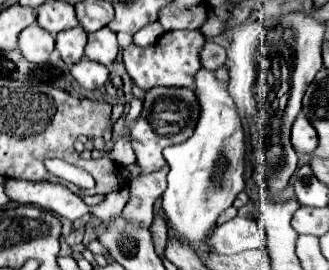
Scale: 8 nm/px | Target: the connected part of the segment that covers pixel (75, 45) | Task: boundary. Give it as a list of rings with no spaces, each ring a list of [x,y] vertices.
[[[74,26],[72,30],[62,30],[56,36],[56,50],[60,52],[62,60],[68,66],[84,58],[84,46],[86,46],[86,32],[82,26]]]

